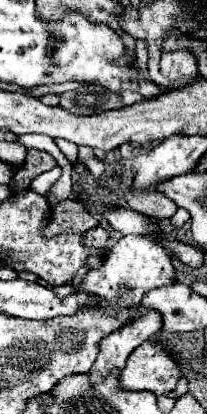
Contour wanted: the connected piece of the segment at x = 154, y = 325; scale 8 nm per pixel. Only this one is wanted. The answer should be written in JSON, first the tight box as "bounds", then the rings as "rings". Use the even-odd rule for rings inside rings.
{"bounds":[89,312,161,384],"rings":[[[145,312],[143,316],[139,316],[139,320],[133,320],[131,324],[127,324],[121,330],[103,338],[99,356],[97,356],[97,360],[89,372],[91,374],[89,380],[95,384],[95,382],[105,380],[105,376],[109,374],[111,368],[123,370],[127,356],[139,344],[143,344],[153,334],[157,334],[159,330],[161,330],[159,312]]]}

